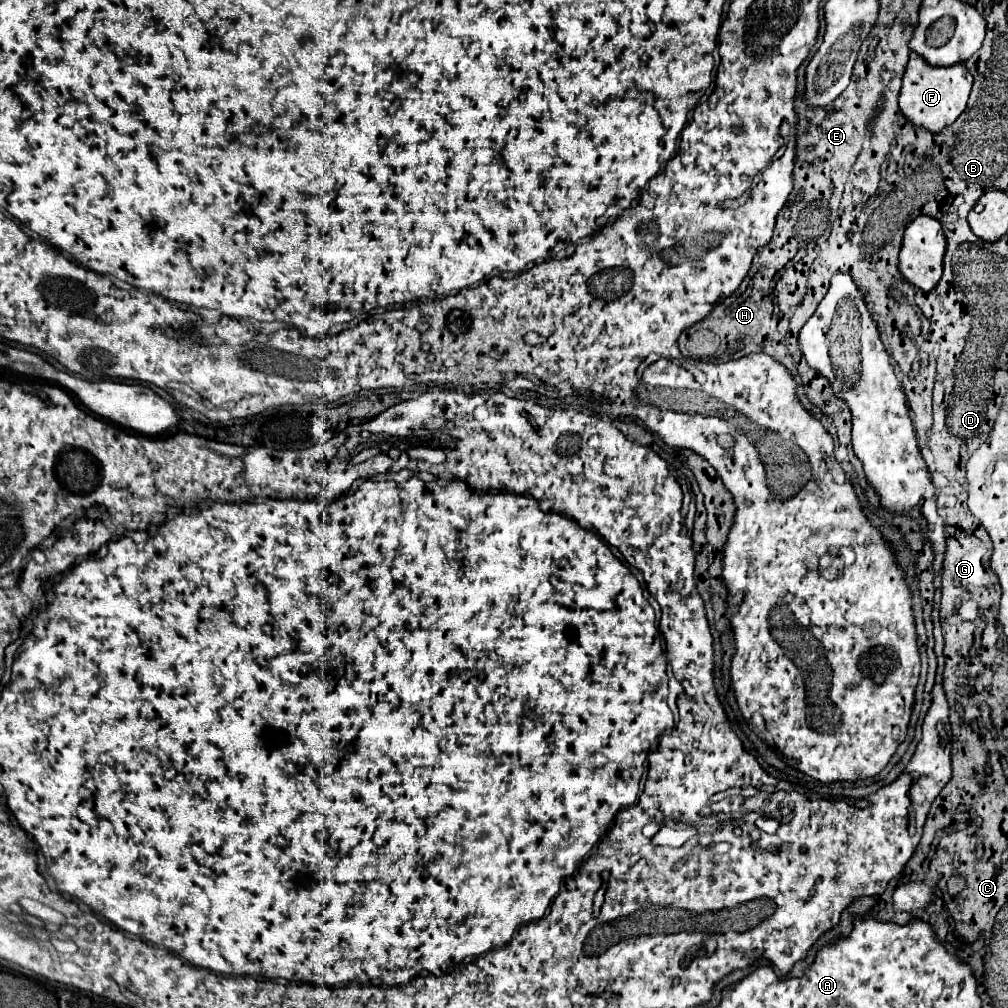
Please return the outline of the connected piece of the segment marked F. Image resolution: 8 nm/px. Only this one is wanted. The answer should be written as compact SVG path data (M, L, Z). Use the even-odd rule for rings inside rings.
M910 54L910 62L906 66L898 96L900 112L912 126L926 128L930 134L938 134L944 128L952 126L956 118L966 110L970 88L972 88L972 76L968 74L964 64L954 64L948 68L928 66L924 58L920 58L918 54Z

